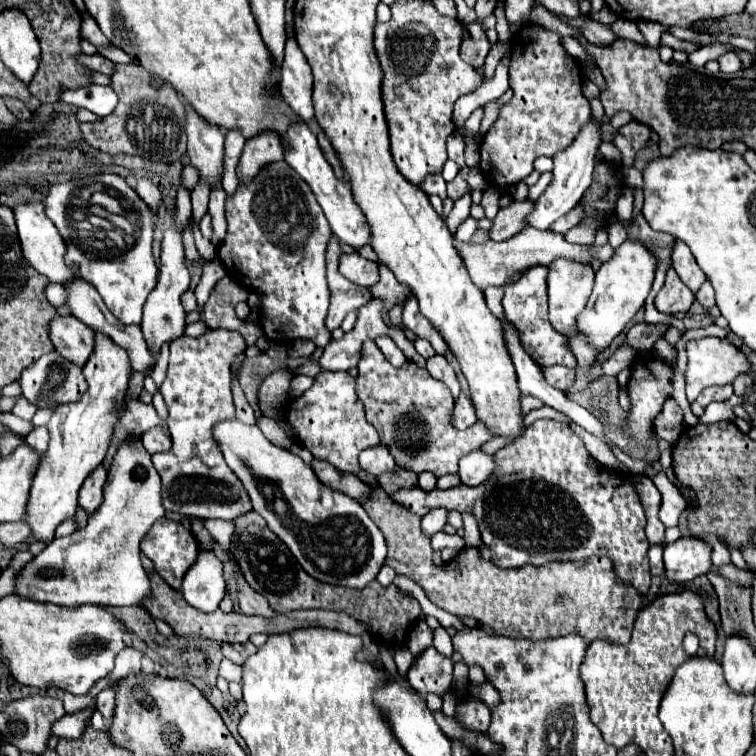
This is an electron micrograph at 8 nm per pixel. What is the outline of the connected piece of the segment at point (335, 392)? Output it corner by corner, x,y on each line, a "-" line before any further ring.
321,372
321,374
317,374
315,380
313,380
313,386
303,396
299,396
293,402
293,426
297,430
297,438
305,444
305,448
315,458
331,462
341,472
357,474
359,472
359,462
357,462
359,452
369,448
369,446
377,446
379,444
379,434
365,420
363,404
359,400
357,392
355,392
355,380
347,372

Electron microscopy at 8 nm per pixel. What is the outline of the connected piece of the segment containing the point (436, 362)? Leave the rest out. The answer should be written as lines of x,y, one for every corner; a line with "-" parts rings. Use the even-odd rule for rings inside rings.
437,354
437,356
429,358
429,360
427,360
427,370
429,370
429,374
431,374
435,380
441,380
441,382
445,382
445,384
449,386
449,390
451,390
451,394
453,394
455,400
459,398
459,392
461,392
459,380
457,380
457,376
455,376
453,366
445,360
445,356
439,356
439,354

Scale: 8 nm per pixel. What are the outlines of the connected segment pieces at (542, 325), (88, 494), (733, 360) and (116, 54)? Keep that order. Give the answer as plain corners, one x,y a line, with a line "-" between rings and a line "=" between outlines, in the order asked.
533,266
529,268
515,284
505,286
505,296
503,296
503,310
509,322
513,322
521,334
521,342
527,350
527,354
533,358
533,362
541,368
547,366
567,366
567,368
575,368
575,358
569,354
567,346
565,346
565,336
561,336
547,318
547,286
545,286
545,278
547,278
547,266
=
99,466
81,486
79,490
79,506
87,512
87,516
93,516
93,512
101,506
103,502
103,486
107,480
107,470
=
707,336
707,338
691,340
687,344
687,356
689,356
689,362
687,362
685,378
687,378
687,400
689,400
689,404
695,402
695,398
699,396
699,392
703,388
733,384
733,380
739,374
747,374
751,370
751,364
749,364
747,356
739,348
735,348
727,338
=
99,46
99,48
97,48
97,52
99,52
101,56
105,56
107,60
115,62
115,64
119,64
119,62
131,62
131,58
129,58
123,50
113,48
113,46

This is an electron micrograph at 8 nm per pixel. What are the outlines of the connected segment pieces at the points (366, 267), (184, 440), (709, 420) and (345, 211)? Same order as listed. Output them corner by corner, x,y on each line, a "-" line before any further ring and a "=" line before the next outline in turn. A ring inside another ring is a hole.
357,252
341,256
339,272
347,280
351,280
353,284
363,286
363,288
371,288
379,280
379,264
363,258
363,256
359,256
=
207,330
199,338
191,336
181,336
177,340
171,340
169,344
169,370
167,376
159,388
167,410
167,426
173,436
173,448
163,454
153,454
153,466
161,476
161,502
165,510
179,512
185,516
195,516
195,518
221,518
221,520
235,520
241,514
251,512
251,502
249,496
241,484
241,480
231,472
231,468
225,464
221,448
217,442
211,442
213,426
219,424
221,420
233,420
235,418
235,406
231,398
231,364
233,358
241,352
245,352
247,344
239,332
233,330
=
733,396
731,400
725,402
712,402
707,406
703,415
699,418
702,424
714,424
721,421
733,421
736,415
733,412
733,406
743,404
745,400
739,396
=
293,124
287,132
287,138
289,138
289,144
285,146
285,162
309,184
309,188
313,190
317,202
321,204
321,208
323,208
323,212
329,220
329,226
331,226
333,234
341,242
349,244
355,250
361,250
363,246
367,246
369,240
371,240
371,230
369,230
369,224
365,220
365,214
357,206
349,182
341,182
341,180
335,178
333,168
325,160
321,148
317,144
315,134
307,128
307,124

